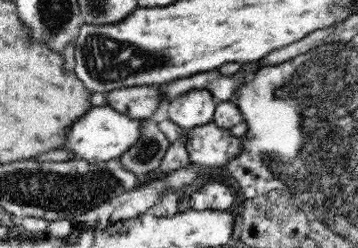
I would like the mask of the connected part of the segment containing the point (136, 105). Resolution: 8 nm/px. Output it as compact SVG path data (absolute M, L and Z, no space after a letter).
M143 85L111 90L107 92L105 104L130 118L150 119L161 106L159 86Z

